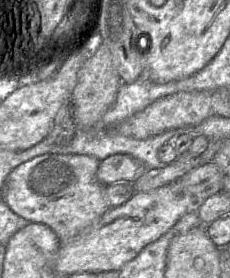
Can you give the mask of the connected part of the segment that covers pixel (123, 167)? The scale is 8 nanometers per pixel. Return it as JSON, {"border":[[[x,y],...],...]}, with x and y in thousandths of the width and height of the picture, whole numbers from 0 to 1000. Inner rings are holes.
{"border":[[[496,554],[435,579],[417,633],[448,665],[526,651],[578,658],[635,615],[639,604],[578,565],[548,554]]]}

